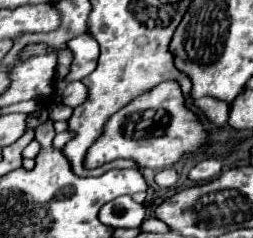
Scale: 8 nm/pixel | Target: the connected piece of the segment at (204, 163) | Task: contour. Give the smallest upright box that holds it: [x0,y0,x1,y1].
[188,158,221,184]

